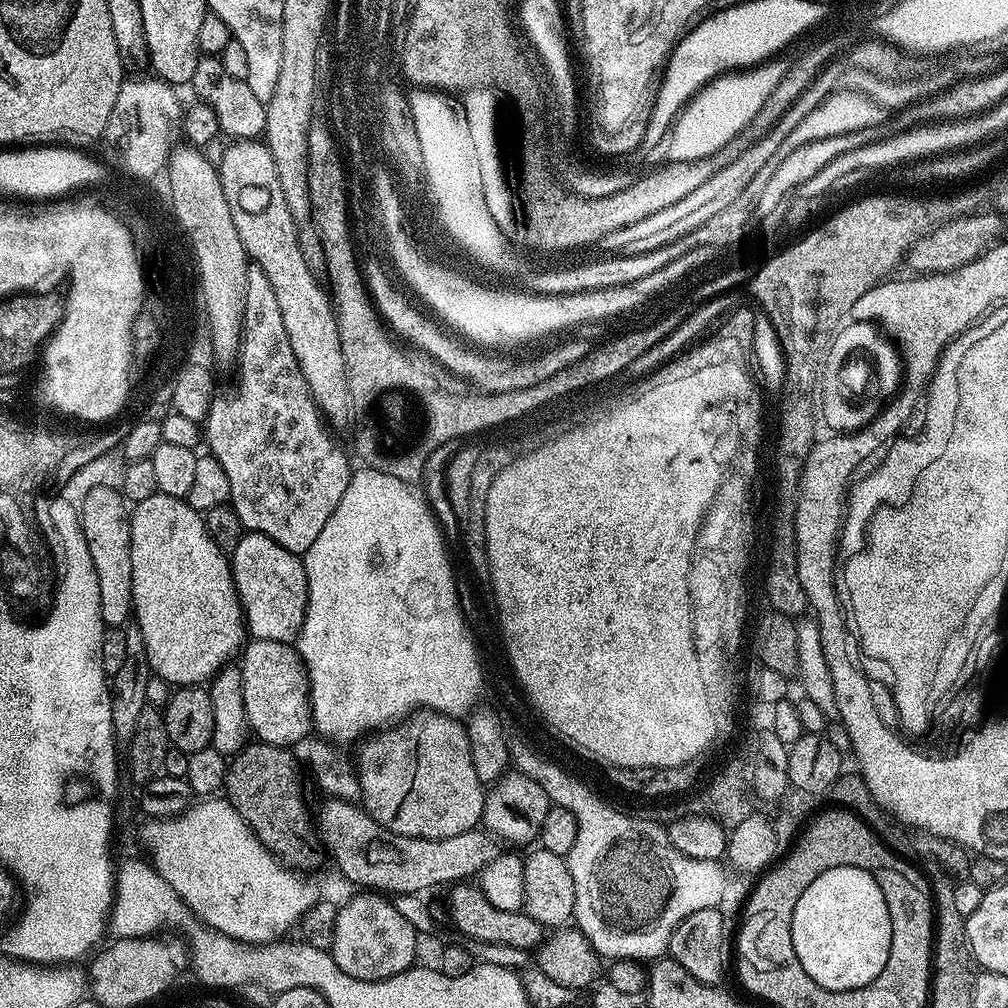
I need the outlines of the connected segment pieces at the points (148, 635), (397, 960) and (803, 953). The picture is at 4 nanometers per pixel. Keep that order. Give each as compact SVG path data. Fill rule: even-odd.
M154 493L150 498L139 501L131 509L132 525L130 526L130 558L132 559L132 608L135 621L142 628L146 642L146 652L149 658L151 671L161 676L169 686L200 686L211 681L212 677L229 663L241 651L246 640L246 625L244 623L244 610L240 607L240 596L236 593L234 578L232 577L232 565L229 557L213 540L208 537L208 531L204 525L201 513L196 512L188 505L187 499L170 494Z
M370 890L361 891L360 894L339 905L340 913L330 949L334 962L338 962L338 966L350 974L350 978L359 980L385 980L394 974L402 974L417 963L418 933L398 912L391 899Z
M842 866L826 870L826 874L818 874L806 899L800 899L800 904L792 910L790 923L798 962L802 962L806 974L810 974L818 986L835 992L855 990L874 982L874 978L882 974L882 966L886 966L892 941L890 914L886 910L886 898L882 898L879 879L866 869Z

